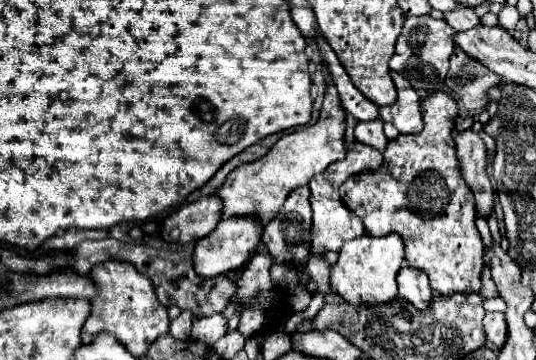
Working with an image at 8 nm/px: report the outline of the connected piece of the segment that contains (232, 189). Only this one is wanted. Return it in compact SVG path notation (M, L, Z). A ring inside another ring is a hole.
M326 77L326 97L320 109L320 117L312 127L304 127L282 135L276 145L258 161L244 163L236 167L226 183L216 191L216 195L222 199L224 209L222 217L240 217L240 215L258 215L262 225L268 225L284 205L288 193L296 187L308 185L308 181L324 171L330 163L344 159L346 145L344 145L344 131L346 131L346 111L340 103L338 91L332 83L332 77Z

